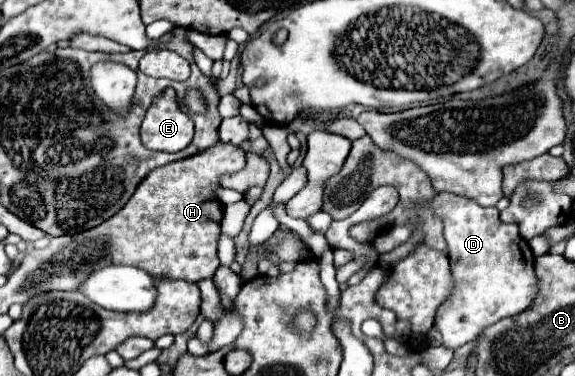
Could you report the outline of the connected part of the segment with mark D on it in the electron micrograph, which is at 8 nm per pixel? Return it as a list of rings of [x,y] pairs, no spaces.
[[[449,192],[437,194],[431,206],[445,224],[453,274],[453,290],[437,308],[433,326],[441,332],[443,346],[455,350],[473,342],[485,326],[527,310],[539,292],[539,278],[529,244],[521,240],[517,226],[499,220],[497,208],[483,208],[471,198]]]

